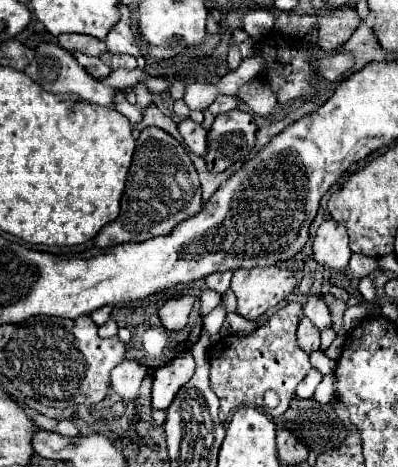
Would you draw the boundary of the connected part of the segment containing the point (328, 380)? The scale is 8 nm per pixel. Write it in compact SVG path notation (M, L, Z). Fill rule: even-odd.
M325 375L325 377L321 379L321 383L317 385L317 391L315 391L313 397L317 397L319 403L331 403L331 401L335 399L335 393L333 393L333 381L335 381L333 375Z

